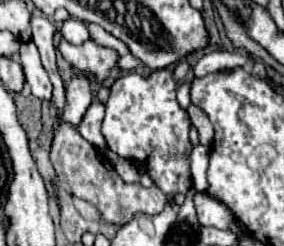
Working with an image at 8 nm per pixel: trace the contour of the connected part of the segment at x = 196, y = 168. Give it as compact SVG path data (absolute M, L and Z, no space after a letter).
M204 145L194 147L190 153L190 169L196 191L206 191L206 153L210 153L210 149Z

